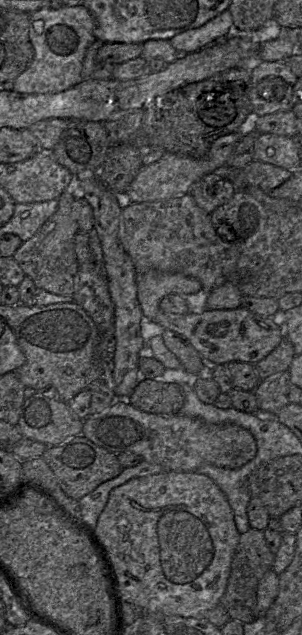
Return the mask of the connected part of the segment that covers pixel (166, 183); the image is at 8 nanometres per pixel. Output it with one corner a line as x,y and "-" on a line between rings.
232,132
214,140
204,157
192,158
189,156
166,152
155,163
142,166
124,193
125,203
155,202
173,199
185,193
189,193
193,184
204,176
213,173
216,169
227,164
235,146
242,137
242,132

